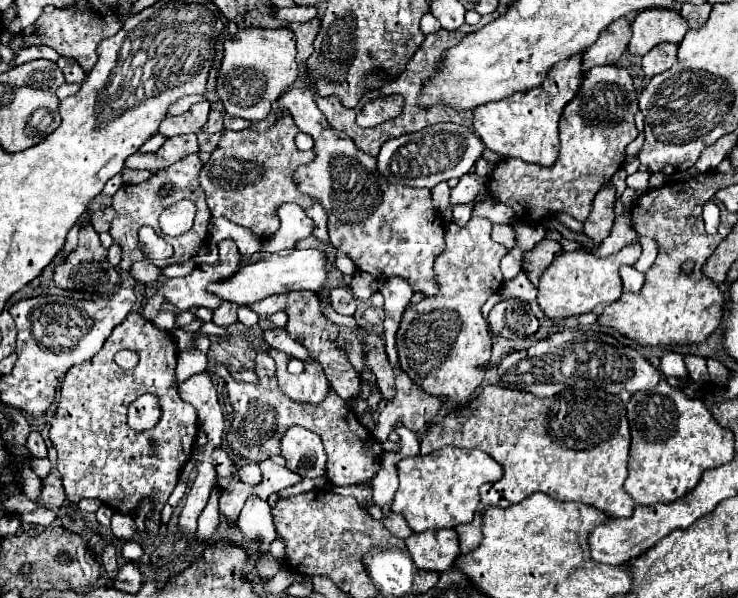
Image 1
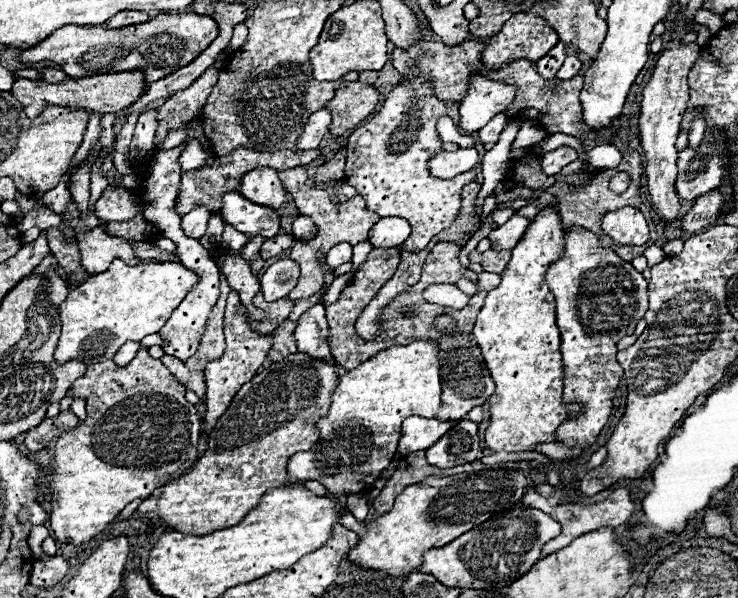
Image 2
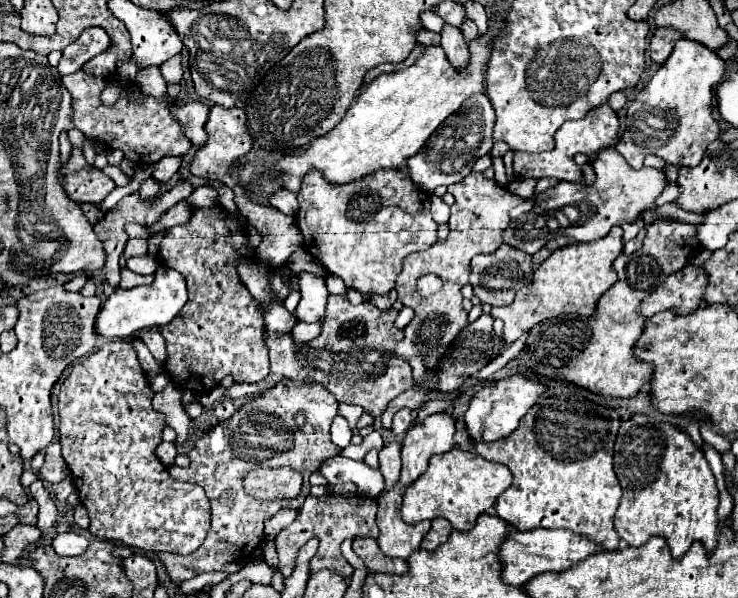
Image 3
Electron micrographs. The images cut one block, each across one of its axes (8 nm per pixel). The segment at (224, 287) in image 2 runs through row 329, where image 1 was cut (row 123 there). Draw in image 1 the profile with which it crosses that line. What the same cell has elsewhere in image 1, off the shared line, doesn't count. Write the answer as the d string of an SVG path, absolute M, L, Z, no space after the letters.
M212 110L212 112L210 112L208 122L204 124L204 128L202 128L202 130L204 130L204 132L210 132L210 134L224 130L224 128L222 128L222 114L220 114L220 112L216 112L216 110Z

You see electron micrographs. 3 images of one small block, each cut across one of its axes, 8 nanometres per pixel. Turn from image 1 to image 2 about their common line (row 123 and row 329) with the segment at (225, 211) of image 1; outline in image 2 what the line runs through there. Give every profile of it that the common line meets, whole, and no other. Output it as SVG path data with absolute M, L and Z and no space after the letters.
M282 322L282 326L278 326L278 330L272 332L274 342L272 342L272 350L268 354L270 362L278 362L278 358L282 358L282 354L290 354L290 350L296 350L296 342L294 342L294 326L296 322Z

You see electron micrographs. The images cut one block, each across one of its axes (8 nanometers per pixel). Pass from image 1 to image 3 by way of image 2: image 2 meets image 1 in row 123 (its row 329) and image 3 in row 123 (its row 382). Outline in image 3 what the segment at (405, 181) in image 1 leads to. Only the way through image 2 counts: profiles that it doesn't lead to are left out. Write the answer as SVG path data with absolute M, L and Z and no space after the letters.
M486 92L474 94L468 98L454 116L448 116L440 128L428 138L426 146L408 160L408 170L414 184L426 192L432 192L436 186L456 184L472 172L474 162L492 150L492 128L494 128L494 110Z

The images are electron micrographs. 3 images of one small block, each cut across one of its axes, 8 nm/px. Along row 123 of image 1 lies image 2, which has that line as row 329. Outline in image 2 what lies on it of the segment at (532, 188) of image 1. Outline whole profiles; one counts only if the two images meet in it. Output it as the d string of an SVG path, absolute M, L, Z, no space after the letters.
M570 226L564 230L564 252L546 270L546 284L556 298L556 318L562 336L562 358L566 368L564 402L580 402L584 408L580 418L564 422L558 428L556 436L566 446L590 446L596 442L600 430L608 422L614 390L618 388L622 376L622 366L616 360L616 342L628 334L634 334L638 320L648 310L648 282L642 272L638 272L630 262L618 258L612 248L600 246L598 236L594 232L588 232L580 226Z

